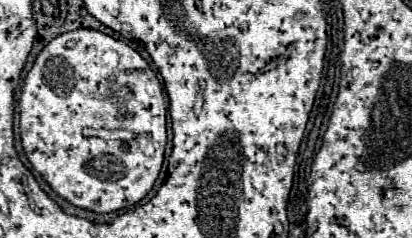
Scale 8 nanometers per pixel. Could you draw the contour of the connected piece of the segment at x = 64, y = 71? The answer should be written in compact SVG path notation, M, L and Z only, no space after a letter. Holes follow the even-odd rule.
M90 28L60 34L38 54L24 80L20 96L20 138L30 164L42 174L50 188L70 204L102 214L134 206L152 190L164 162L166 100L162 86L150 64L126 42ZM114 82L120 86L118 96L128 90L122 102L132 116L106 114L108 118L100 120L100 112L92 112L92 96L88 94L110 94L108 88ZM88 126L102 132L88 136Z

